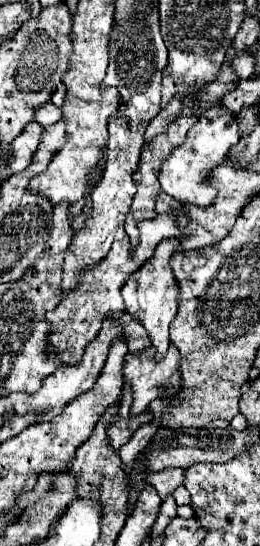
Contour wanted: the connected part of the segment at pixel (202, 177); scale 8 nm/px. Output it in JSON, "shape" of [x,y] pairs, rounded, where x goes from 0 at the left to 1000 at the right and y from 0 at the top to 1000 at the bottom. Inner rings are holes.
{"shape":[[[815,198],[792,212],[769,212],[746,234],[731,234],[715,260],[669,271],[646,293],[631,293],[608,322],[623,348],[700,374],[746,374],[769,381],[815,377],[831,366],[831,344],[808,337],[808,319],[831,304],[877,297],[877,278],[915,256],[923,249],[915,231],[900,227],[900,209],[869,198]]]}

